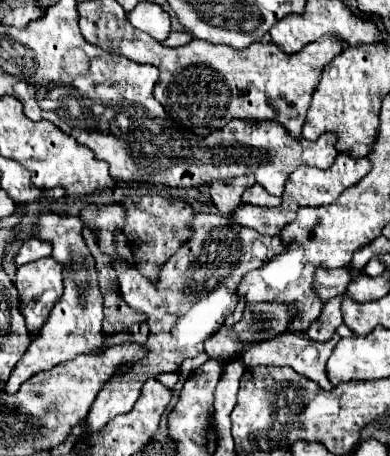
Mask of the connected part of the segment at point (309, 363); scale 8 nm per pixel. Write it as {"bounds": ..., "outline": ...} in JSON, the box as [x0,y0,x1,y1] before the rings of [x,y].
{"bounds":[239,334,339,390],"outline":[[[279,334],[271,340],[265,340],[265,342],[249,342],[247,346],[241,346],[239,354],[245,360],[245,366],[251,366],[251,368],[259,366],[259,364],[265,364],[265,366],[291,366],[295,372],[305,374],[307,378],[321,384],[323,390],[329,390],[333,386],[327,380],[325,364],[327,364],[327,358],[331,356],[337,342],[339,342],[339,336],[333,336],[327,342],[315,342],[315,340],[311,340],[303,334]]]}

